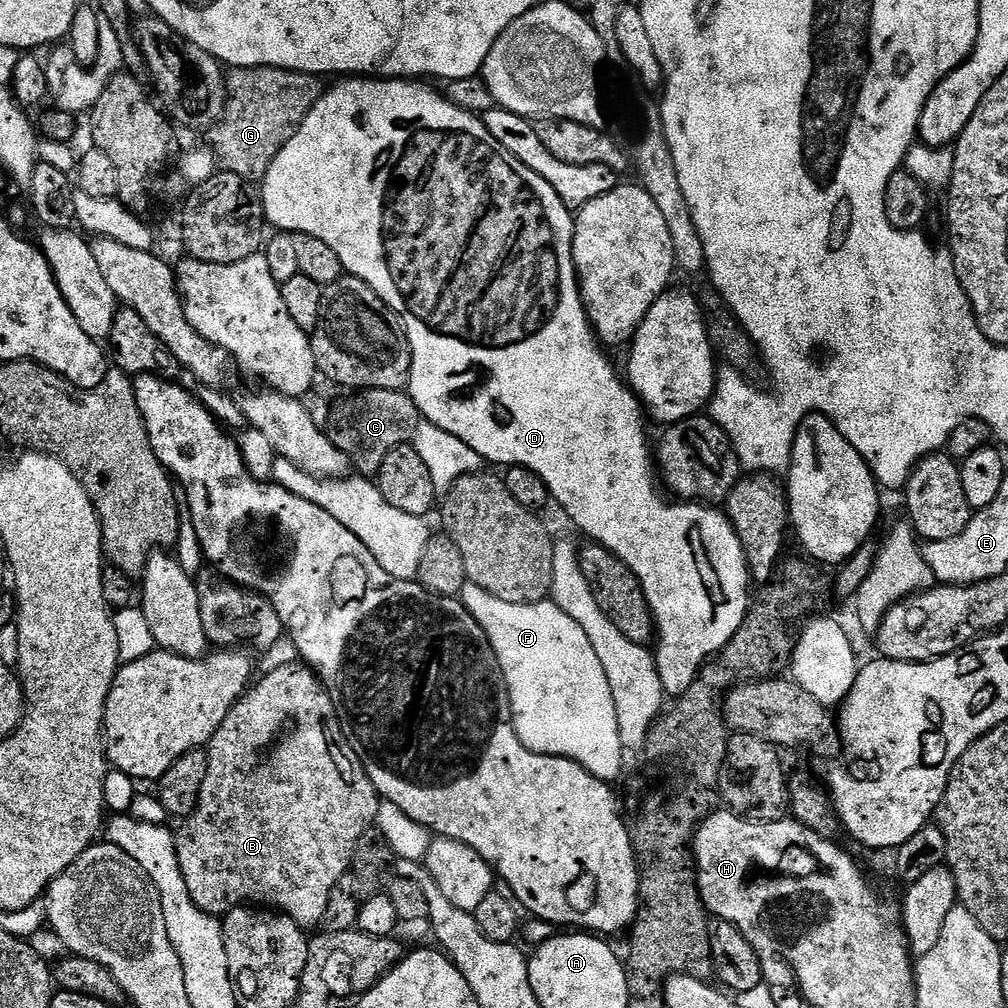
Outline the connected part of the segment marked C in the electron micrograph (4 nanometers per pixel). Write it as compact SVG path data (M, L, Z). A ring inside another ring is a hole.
M366 388L353 391L345 400L340 400L328 412L326 431L330 442L346 454L349 465L359 475L372 478L377 475L386 462L390 450L401 448L415 437L422 417L418 406L407 391L395 388Z

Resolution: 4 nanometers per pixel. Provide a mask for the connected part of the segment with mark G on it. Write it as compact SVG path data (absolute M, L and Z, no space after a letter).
M232 68L226 76L226 99L224 115L211 128L206 136L212 145L210 151L216 163L225 172L238 174L249 182L263 181L270 170L274 158L290 142L300 123L306 118L309 108L318 102L322 91L321 81L315 76L302 72L291 72L285 68Z

